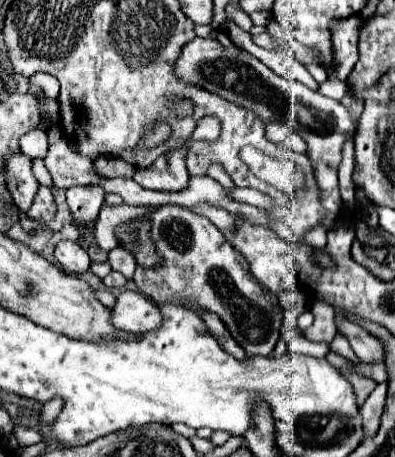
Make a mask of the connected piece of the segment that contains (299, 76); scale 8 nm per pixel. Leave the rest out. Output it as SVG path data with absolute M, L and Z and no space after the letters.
M295 61L294 65L290 68L290 77L295 78L296 81L306 85L309 89L318 92L318 83L300 62Z

